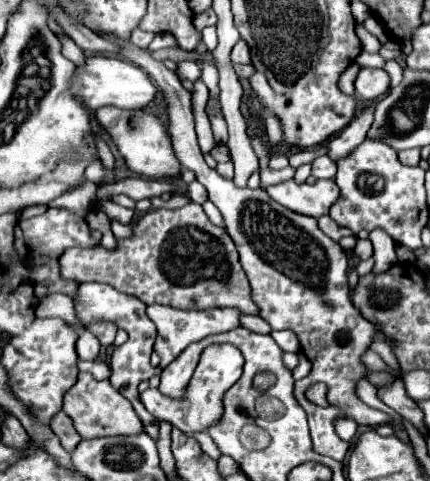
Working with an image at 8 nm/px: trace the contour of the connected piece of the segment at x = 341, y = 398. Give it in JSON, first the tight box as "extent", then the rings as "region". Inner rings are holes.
{"extent":[96,30,390,462],"region":[[[96,30],[96,34],[104,40],[112,40],[112,44],[120,48],[122,58],[140,66],[160,88],[168,108],[168,132],[172,136],[176,158],[184,168],[196,174],[196,180],[208,190],[208,198],[220,210],[226,230],[238,248],[240,264],[250,280],[252,300],[254,304],[258,304],[260,316],[272,326],[272,330],[292,330],[300,340],[302,354],[312,362],[310,374],[296,382],[294,396],[308,414],[314,452],[342,462],[350,444],[336,436],[336,418],[344,414],[356,420],[356,424],[366,426],[380,426],[390,422],[388,414],[366,406],[356,394],[358,380],[366,378],[362,354],[372,346],[378,328],[362,318],[362,314],[350,302],[346,252],[340,248],[338,242],[322,234],[316,218],[290,212],[274,200],[270,204],[270,196],[266,194],[266,190],[236,188],[232,180],[226,180],[216,170],[208,168],[196,142],[190,92],[182,86],[178,76],[162,62],[154,60],[148,50],[134,46],[130,40],[116,38],[112,32],[104,30]],[[312,382],[324,382],[328,386],[328,408],[314,406],[304,398],[304,392]]]}

